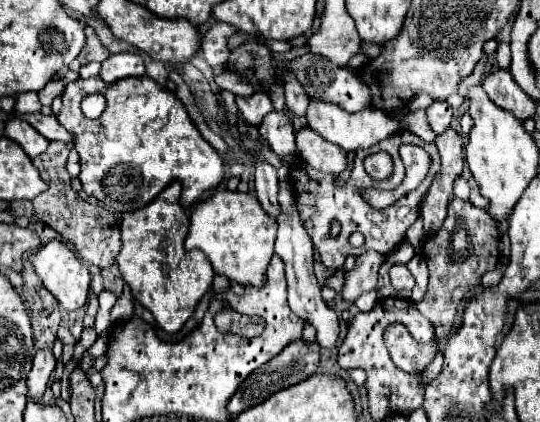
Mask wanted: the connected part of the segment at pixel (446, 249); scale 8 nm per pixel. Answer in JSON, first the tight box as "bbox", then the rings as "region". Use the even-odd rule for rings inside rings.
{"bbox":[400,199,498,373],"region":[[[452,199],[448,207],[448,217],[440,231],[436,231],[424,245],[424,259],[428,263],[430,271],[430,287],[424,295],[424,299],[418,303],[418,311],[432,321],[436,329],[436,341],[430,345],[418,345],[412,347],[412,357],[400,361],[402,371],[406,373],[420,373],[426,365],[430,365],[436,357],[436,349],[440,341],[446,341],[450,337],[450,329],[454,325],[454,317],[458,313],[458,305],[466,299],[466,293],[470,293],[474,287],[480,285],[482,275],[496,269],[498,265],[498,227],[496,221],[482,209],[476,209],[470,201]]]}

